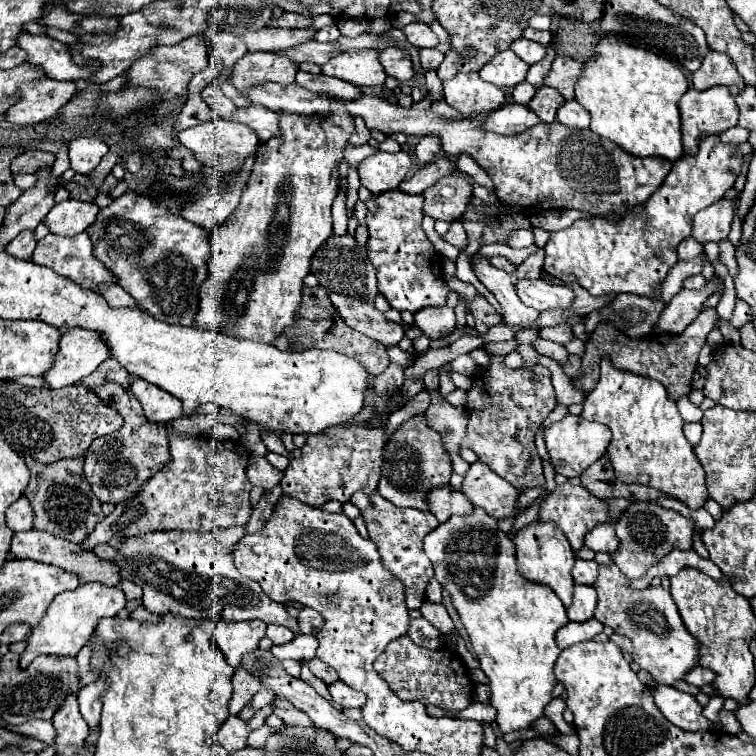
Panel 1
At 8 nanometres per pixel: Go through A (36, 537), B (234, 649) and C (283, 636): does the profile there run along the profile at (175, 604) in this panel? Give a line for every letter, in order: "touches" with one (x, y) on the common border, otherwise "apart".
A: touches (119, 569)
B: touches (243, 620)
C: touches (283, 626)

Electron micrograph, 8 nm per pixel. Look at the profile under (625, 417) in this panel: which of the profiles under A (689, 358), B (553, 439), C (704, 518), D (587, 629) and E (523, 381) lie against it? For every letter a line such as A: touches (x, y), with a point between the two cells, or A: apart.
A: touches (636, 373)
B: touches (604, 425)
C: touches (686, 504)
D: apart
E: apart

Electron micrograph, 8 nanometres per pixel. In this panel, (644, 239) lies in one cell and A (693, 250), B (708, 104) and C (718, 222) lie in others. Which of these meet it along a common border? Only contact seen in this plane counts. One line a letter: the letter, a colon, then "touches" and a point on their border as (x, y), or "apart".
A: touches (677, 246)
B: touches (699, 143)
C: touches (700, 210)

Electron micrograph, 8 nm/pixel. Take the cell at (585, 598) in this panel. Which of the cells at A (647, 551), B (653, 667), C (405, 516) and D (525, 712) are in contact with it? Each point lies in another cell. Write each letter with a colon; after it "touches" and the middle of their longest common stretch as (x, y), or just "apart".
A: apart
B: touches (597, 600)
C: apart
D: touches (567, 614)

